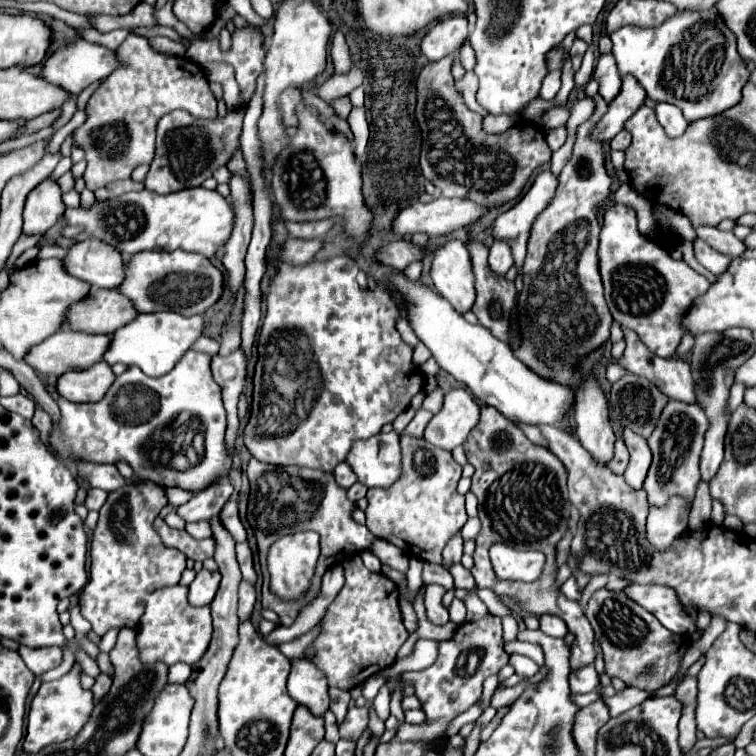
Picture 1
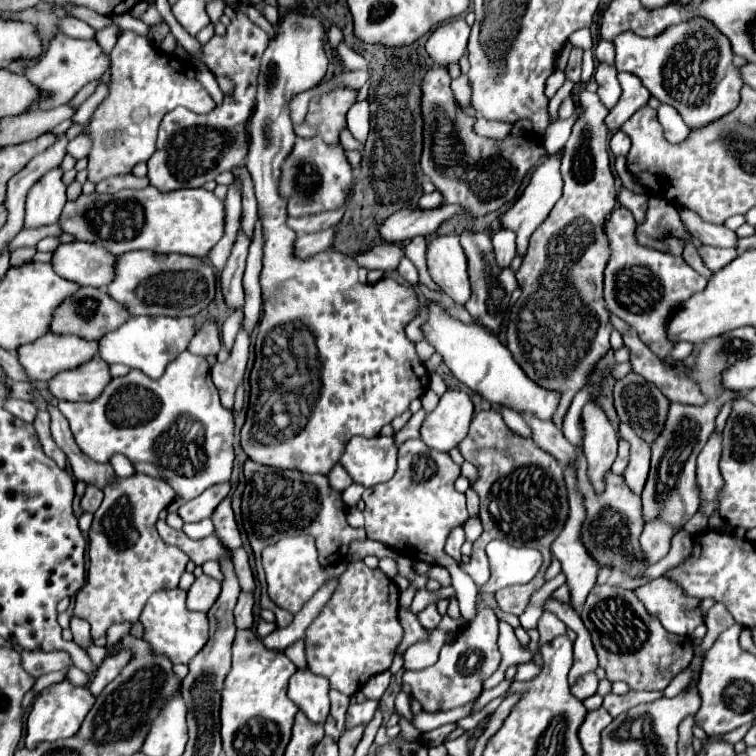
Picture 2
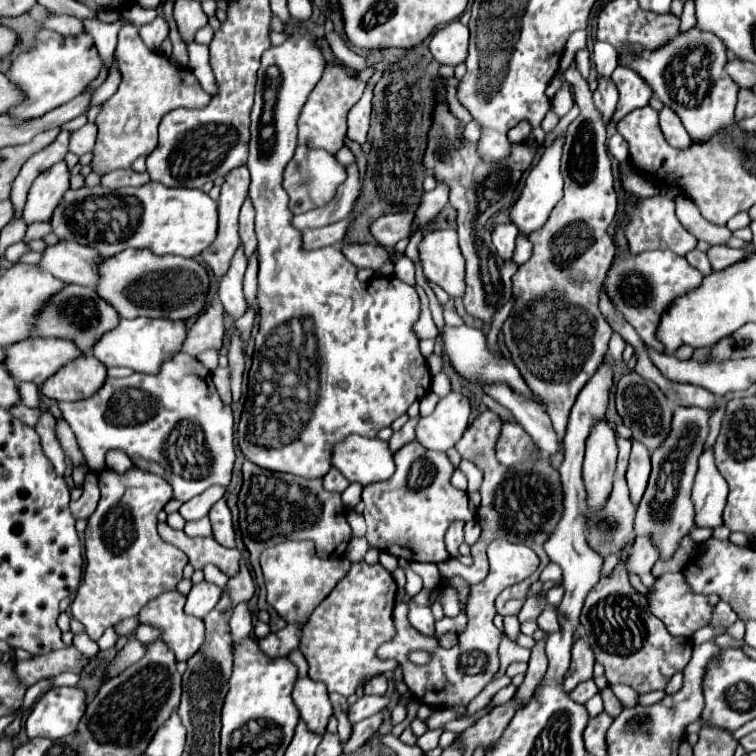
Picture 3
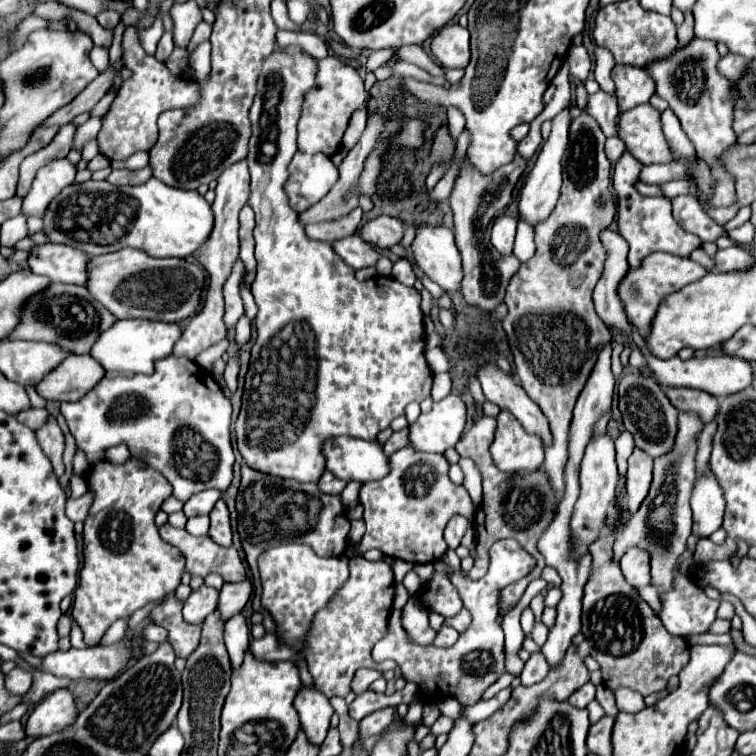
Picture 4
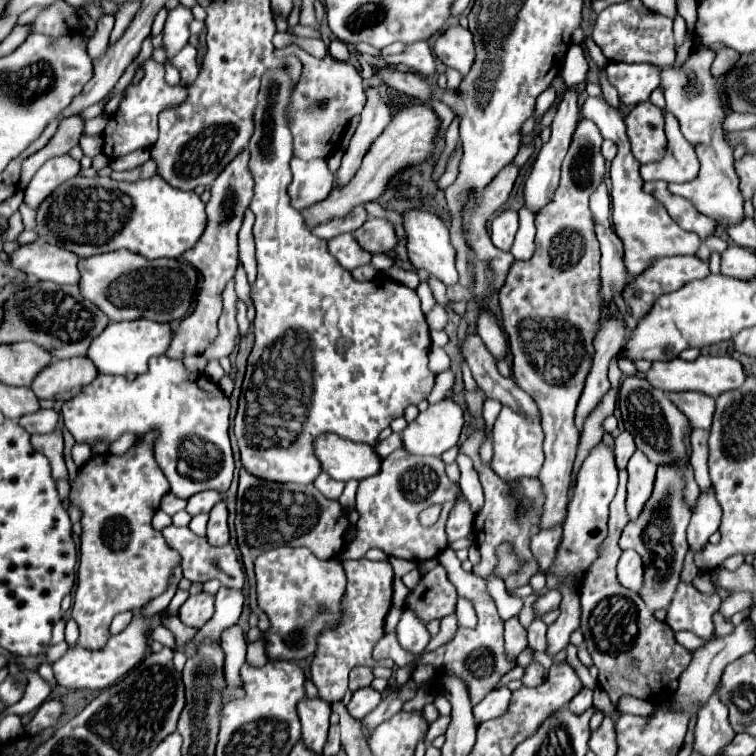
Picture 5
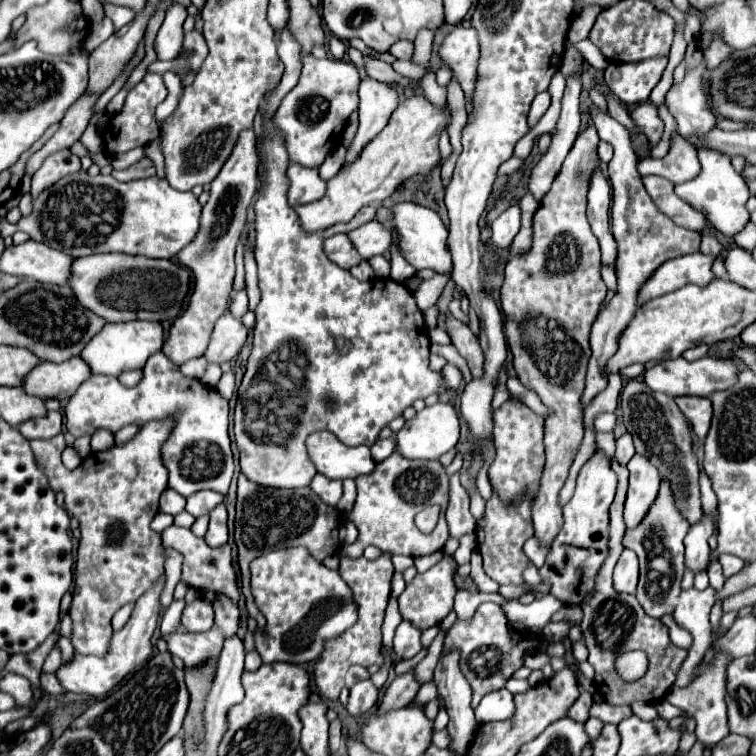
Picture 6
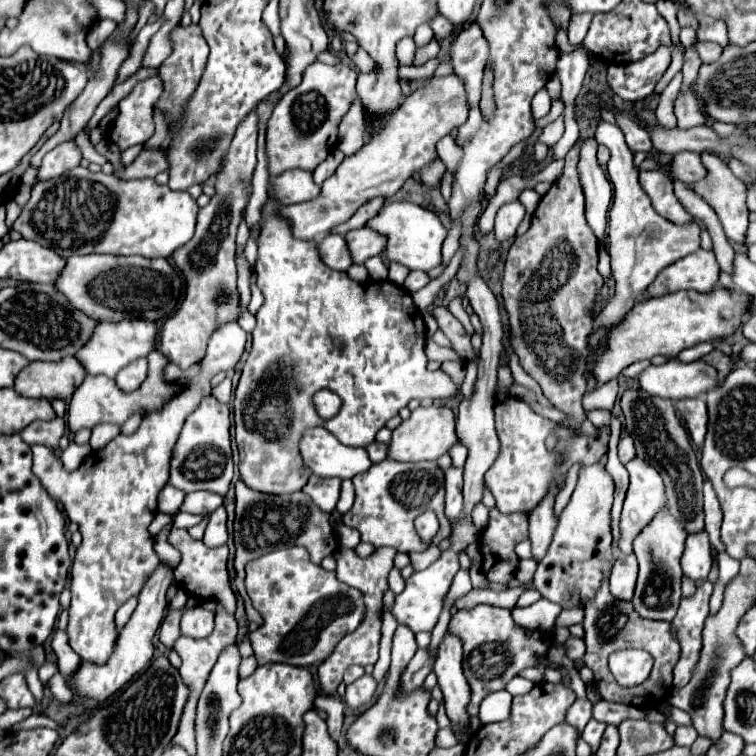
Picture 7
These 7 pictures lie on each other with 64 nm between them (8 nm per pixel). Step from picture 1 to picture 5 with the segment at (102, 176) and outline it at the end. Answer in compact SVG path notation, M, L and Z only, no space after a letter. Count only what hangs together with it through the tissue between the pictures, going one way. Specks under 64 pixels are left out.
M146 60L144 72L146 74L140 80L140 84L126 88L126 98L122 100L118 112L110 116L106 130L102 132L104 154L108 158L118 158L122 154L128 154L128 152L134 152L134 150L140 150L140 148L152 148L152 144L156 142L156 136L158 136L158 114L166 106L172 106L172 104L178 106L186 98L184 86L172 88L164 82L164 66L162 64L158 64L154 60Z

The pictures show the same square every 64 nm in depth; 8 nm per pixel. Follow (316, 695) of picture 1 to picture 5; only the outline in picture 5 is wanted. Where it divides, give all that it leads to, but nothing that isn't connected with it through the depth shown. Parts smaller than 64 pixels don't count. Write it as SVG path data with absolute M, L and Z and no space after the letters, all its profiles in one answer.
M304 698L298 704L298 716L302 722L302 742L308 750L322 754L322 748L328 738L328 718L330 718L330 704L320 698Z

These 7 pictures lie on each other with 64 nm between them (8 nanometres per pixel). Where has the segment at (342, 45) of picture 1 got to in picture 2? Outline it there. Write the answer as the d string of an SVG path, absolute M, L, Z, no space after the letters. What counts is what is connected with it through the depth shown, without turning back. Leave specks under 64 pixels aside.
M331 25L327 30L328 43L332 48L333 55L337 56L336 47L343 40L342 31L335 25Z

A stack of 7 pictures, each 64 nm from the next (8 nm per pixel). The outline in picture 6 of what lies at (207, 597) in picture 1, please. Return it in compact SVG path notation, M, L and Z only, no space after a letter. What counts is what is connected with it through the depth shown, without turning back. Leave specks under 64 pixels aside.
M194 600L192 604L186 604L182 612L182 626L188 632L206 632L212 628L214 610L208 600Z

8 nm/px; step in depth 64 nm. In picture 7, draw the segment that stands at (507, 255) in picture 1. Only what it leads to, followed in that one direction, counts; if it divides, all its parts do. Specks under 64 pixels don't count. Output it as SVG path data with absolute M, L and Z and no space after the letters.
M520 200L508 202L504 206L500 206L498 214L496 214L496 222L494 222L494 234L498 242L504 242L508 238L514 236L518 224L524 218L524 206Z

